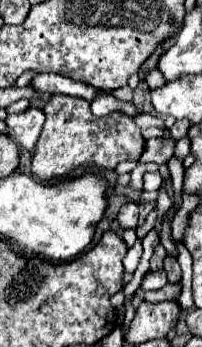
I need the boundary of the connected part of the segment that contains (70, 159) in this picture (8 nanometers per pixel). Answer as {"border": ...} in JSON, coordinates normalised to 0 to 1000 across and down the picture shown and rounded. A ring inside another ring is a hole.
{"border":[[[252,277],[213,311],[233,346],[163,444],[163,501],[203,519],[262,519],[342,501],[401,473],[480,473],[500,490],[569,490],[609,461],[688,461],[718,427],[688,363],[649,334],[559,323],[520,340],[450,329],[441,294],[361,277]]]}

